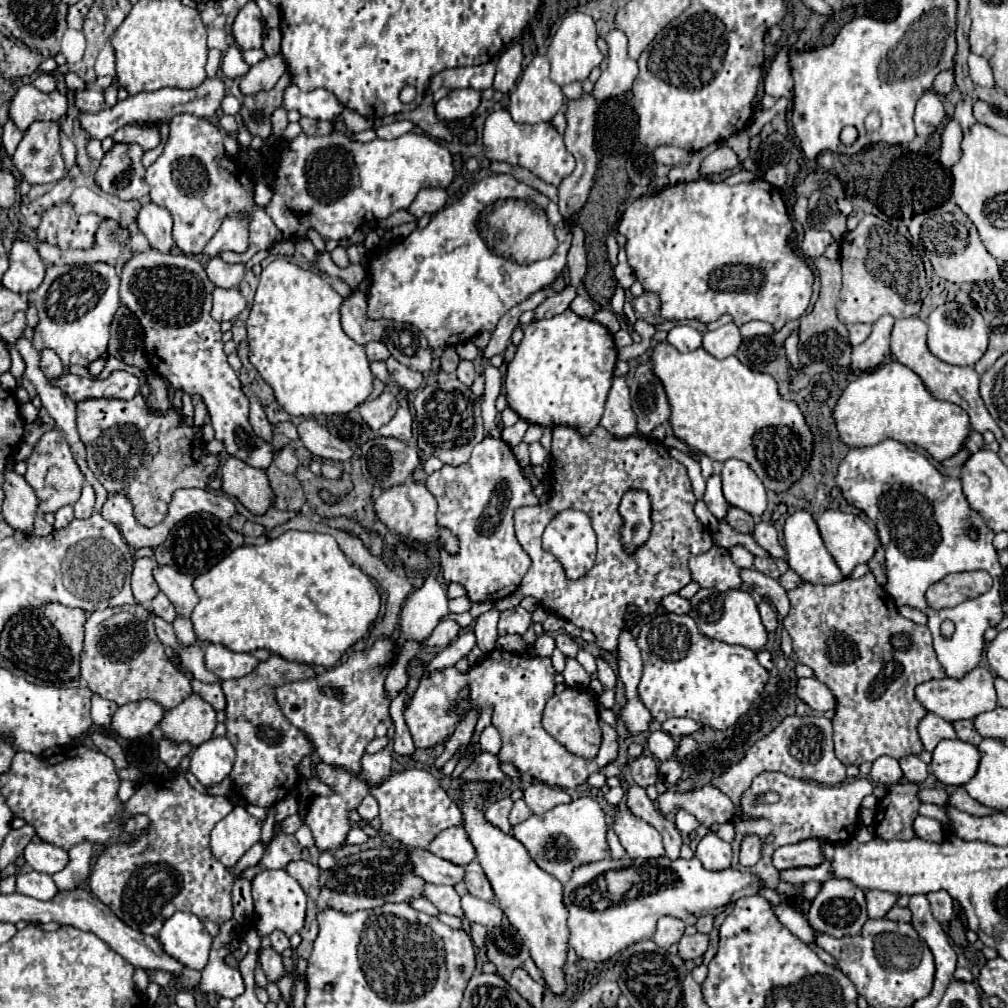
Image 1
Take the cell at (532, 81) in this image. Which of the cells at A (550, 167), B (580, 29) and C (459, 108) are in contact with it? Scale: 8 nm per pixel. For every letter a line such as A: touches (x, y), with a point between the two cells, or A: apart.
A: touches (521, 122)
B: touches (550, 69)
C: apart

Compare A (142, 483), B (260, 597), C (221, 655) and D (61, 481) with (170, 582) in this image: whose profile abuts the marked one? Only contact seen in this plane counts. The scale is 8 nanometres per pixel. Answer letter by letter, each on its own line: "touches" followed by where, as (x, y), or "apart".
A: apart
B: touches (197, 597)
C: apart
D: apart

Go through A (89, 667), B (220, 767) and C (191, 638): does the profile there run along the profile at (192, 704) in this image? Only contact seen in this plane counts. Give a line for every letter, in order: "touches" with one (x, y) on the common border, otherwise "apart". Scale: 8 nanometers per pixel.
A: touches (179, 704)
B: touches (203, 743)
C: apart

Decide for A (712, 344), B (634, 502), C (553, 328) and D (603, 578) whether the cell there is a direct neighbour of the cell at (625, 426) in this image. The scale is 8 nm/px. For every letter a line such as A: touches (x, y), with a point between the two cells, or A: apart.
A: apart
B: apart
C: touches (606, 400)
D: touches (612, 435)

